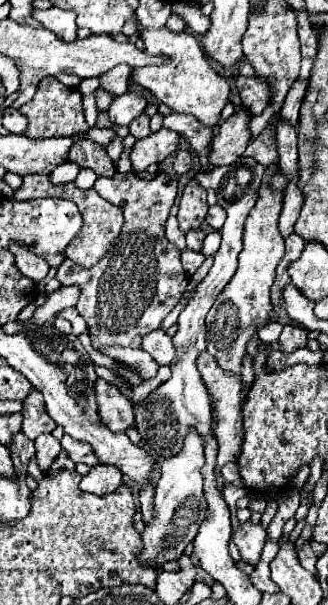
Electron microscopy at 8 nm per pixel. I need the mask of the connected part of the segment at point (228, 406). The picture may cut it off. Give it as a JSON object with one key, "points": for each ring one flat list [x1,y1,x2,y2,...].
{"points":[[204,352,198,357,198,369,202,373,204,385,208,387,210,397,214,399,214,435,218,439,220,445,220,453,217,455,216,473,218,473,218,485,220,487,220,495,223,498,223,489,225,487,224,479,221,476,222,465,236,461,240,455,240,447,242,447,242,405,240,405,240,393,244,389,240,375,232,375,230,371,220,371,220,365,214,357]]}

